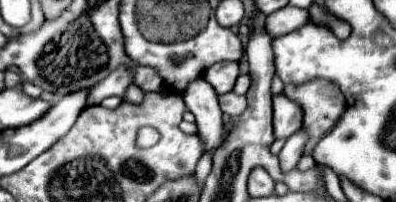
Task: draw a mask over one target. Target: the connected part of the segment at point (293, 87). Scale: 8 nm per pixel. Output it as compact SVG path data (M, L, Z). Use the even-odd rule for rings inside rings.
M310 80L306 84L284 84L282 94L302 108L302 128L308 134L304 154L312 156L314 144L326 136L346 110L340 88L328 80Z

